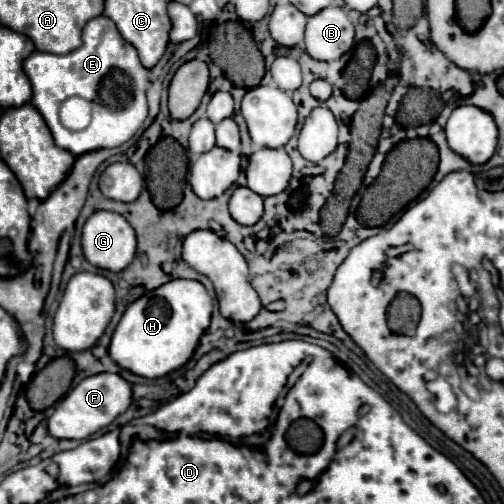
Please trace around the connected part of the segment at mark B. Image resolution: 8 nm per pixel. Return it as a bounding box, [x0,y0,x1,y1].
[305,6,355,60]

